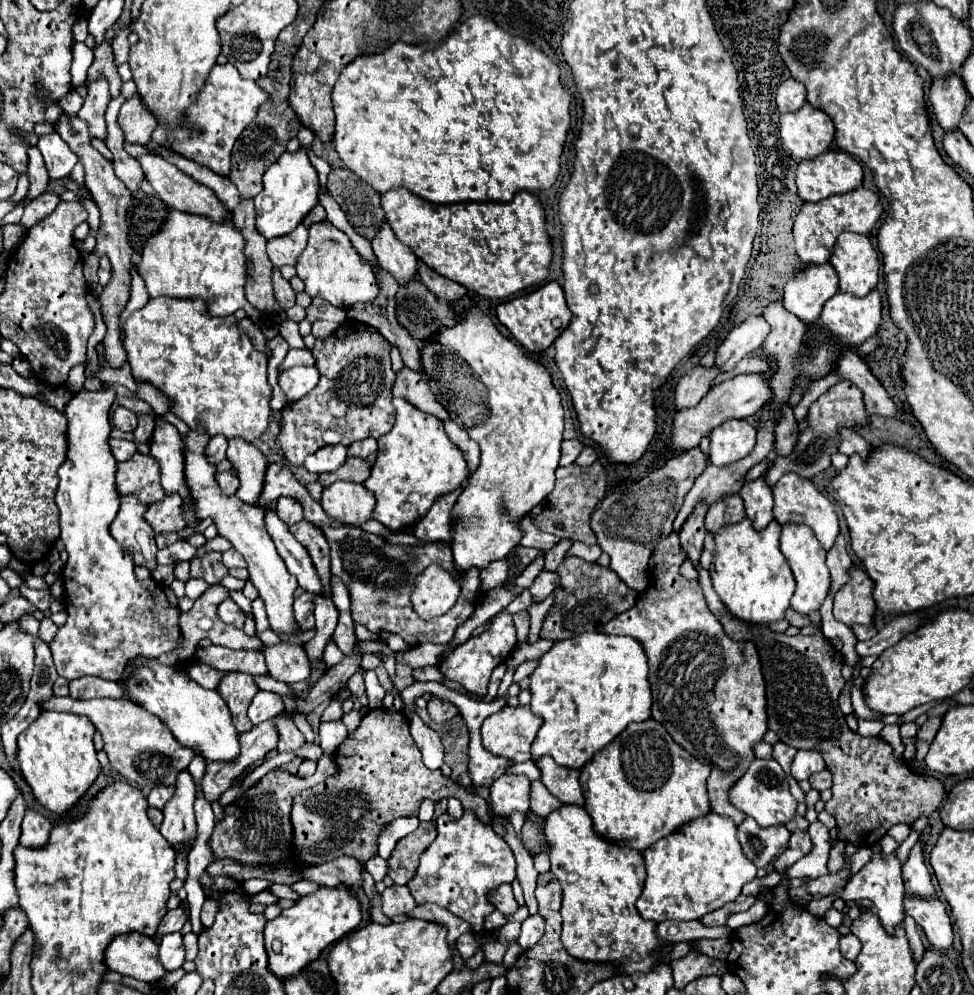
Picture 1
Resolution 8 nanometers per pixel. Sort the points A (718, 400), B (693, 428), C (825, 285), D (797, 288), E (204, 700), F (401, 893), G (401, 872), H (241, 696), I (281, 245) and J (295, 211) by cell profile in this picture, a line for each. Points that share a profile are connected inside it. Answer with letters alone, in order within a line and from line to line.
A B
C D
E
F
G
H
I
J

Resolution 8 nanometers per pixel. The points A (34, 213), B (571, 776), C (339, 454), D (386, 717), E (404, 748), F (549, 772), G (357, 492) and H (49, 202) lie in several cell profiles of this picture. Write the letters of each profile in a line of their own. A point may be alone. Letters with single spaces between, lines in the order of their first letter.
A H
B F
C
D E
G

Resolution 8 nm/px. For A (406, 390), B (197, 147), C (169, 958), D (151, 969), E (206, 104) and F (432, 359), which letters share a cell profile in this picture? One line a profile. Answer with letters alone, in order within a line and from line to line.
A
B E
C
D
F

